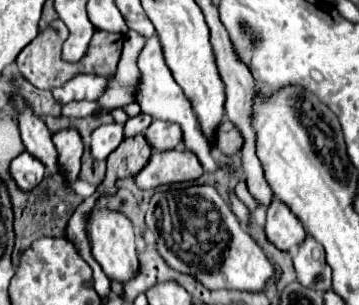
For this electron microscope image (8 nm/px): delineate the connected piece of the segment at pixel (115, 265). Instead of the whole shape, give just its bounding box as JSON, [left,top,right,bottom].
[87,208,139,284]

